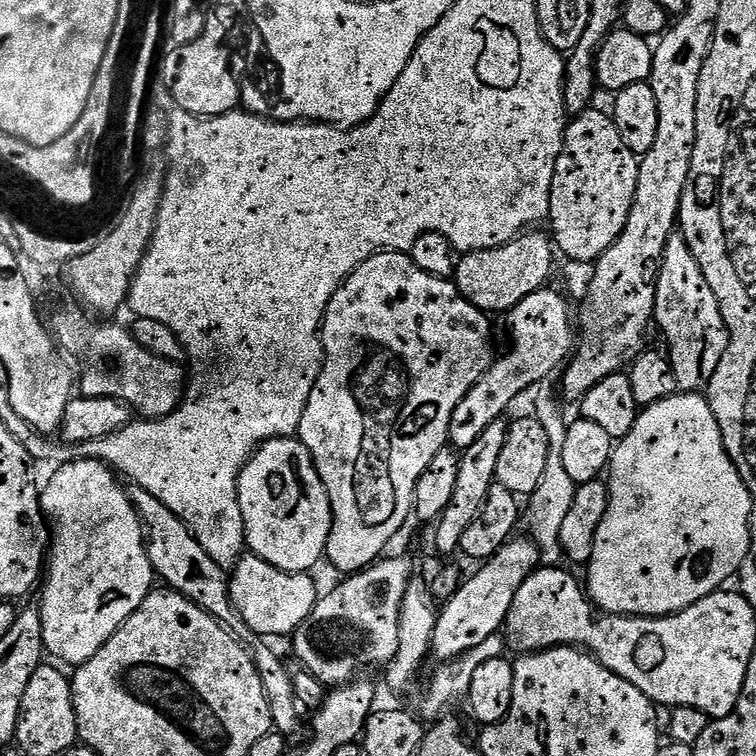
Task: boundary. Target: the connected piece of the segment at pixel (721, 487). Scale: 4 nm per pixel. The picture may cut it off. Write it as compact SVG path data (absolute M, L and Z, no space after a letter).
M680 392L657 404L649 404L637 415L630 434L619 441L612 449L610 461L610 499L608 509L602 518L602 526L598 526L598 534L594 538L594 550L588 559L588 592L592 595L591 603L601 613L614 616L673 616L676 612L694 606L702 598L712 592L721 591L728 579L735 577L748 556L750 546L754 542L752 536L752 504L754 497L742 482L742 474L734 466L726 446L722 442L722 430L718 426L718 418L714 418L714 410L710 410L707 399L694 392Z

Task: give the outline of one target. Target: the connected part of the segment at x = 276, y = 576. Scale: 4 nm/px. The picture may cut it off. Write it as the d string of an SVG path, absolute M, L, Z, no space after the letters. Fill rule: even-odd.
M245 554L236 567L231 569L228 589L230 598L238 614L258 635L265 638L272 636L291 637L296 629L310 618L318 599L313 577L306 572L283 572L270 562L251 554Z

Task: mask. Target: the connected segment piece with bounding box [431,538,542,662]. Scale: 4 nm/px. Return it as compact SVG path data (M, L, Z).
M513 538L503 544L490 559L483 561L472 577L465 579L457 591L447 599L438 612L433 630L431 655L440 662L453 662L474 646L479 646L486 638L499 633L508 623L510 606L514 606L514 594L522 587L522 582L541 567L540 549L531 539Z

